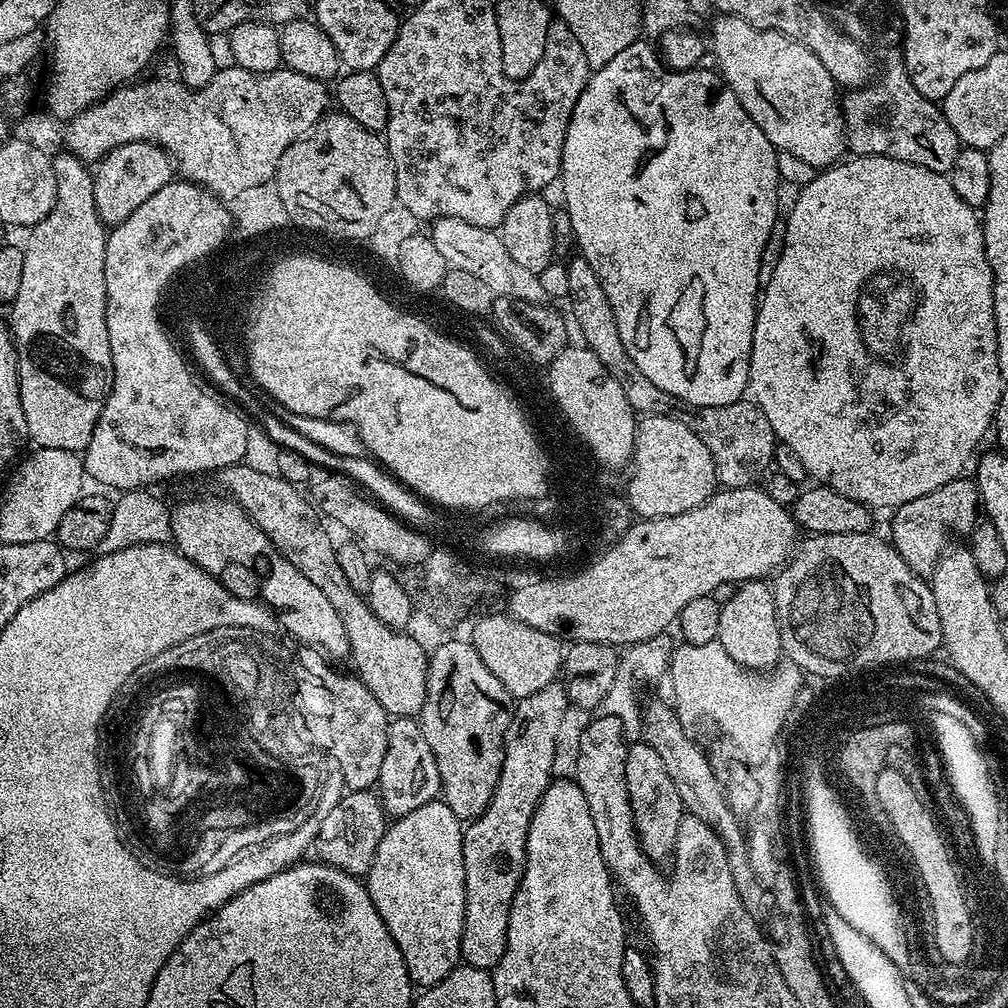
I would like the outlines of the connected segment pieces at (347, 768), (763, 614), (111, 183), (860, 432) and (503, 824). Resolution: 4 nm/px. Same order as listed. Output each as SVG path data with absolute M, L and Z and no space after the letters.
M355 675L344 679L348 688L348 700L344 700L344 728L340 728L340 740L336 740L336 754L330 758L335 767L342 770L344 787L349 792L367 792L377 787L382 770L382 758L386 758L388 725L390 717L386 710L370 694L370 690Z
M763 579L745 580L735 589L736 593L720 604L720 617L718 618L718 640L726 653L730 654L734 662L743 668L760 670L760 662L768 660L775 665L777 660L774 654L782 654L780 634L774 634L770 626L768 614L770 606L774 604L772 589Z
M149 140L123 144L95 165L92 178L94 204L98 206L98 214L105 225L115 226L130 218L130 214L134 214L134 210L138 210L138 206L150 198L150 194L158 194L158 190L171 184L173 179L174 161L163 148L151 144Z
M858 156L837 162L830 168L817 171L813 180L809 184L803 185L797 192L800 193L797 194L792 209L786 213L786 234L784 235L782 254L778 258L778 266L774 266L774 274L770 277L770 286L762 289L762 295L758 300L756 321L754 322L754 342L750 354L748 392L756 407L762 410L762 414L766 414L777 441L790 446L790 450L794 450L794 454L798 454L798 462L802 462L805 473L809 477L813 476L816 479L813 481L817 485L833 488L838 494L844 494L846 498L852 498L854 502L862 502L866 507L873 510L879 510L879 508L895 510L901 508L906 502L914 502L914 498L922 498L922 494L930 494L934 490L946 486L952 480L961 479L963 472L960 471L967 466L968 459L970 459L970 464L973 459L972 451L983 442L987 432L989 435L996 418L1000 395L1006 391L1006 381L1002 378L998 366L998 334L996 333L996 319L994 318L994 278L984 249L982 216L977 209L971 208L966 202L962 202L962 198L958 198L951 179L945 173L926 170L926 166L914 166L910 162L898 162L894 158L886 158L885 156Z
M563 683L542 686L535 694L516 700L504 739L504 761L494 798L478 819L464 828L464 925L461 961L469 968L495 969L506 950L510 906L524 873L526 838L542 794L552 783L556 743L570 705Z

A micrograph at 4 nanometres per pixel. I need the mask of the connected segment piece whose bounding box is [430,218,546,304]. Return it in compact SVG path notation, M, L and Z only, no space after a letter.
M442 218L435 221L431 228L434 246L438 246L442 258L446 258L449 269L457 268L466 270L466 274L474 274L474 278L479 278L481 282L486 282L486 286L490 286L493 297L509 296L527 304L545 303L546 297L538 273L526 270L526 266L521 266L511 256L499 231L470 226L470 222L462 222L460 218Z

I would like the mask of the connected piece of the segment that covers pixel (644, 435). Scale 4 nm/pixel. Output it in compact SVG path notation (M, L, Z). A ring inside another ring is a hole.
M640 416L634 438L636 473L630 478L626 495L632 502L629 509L642 520L686 514L694 506L702 506L717 491L716 467L706 442L694 434L690 426L669 416Z

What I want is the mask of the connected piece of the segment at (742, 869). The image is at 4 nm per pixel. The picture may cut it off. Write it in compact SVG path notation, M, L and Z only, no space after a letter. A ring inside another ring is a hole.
M667 699L665 700L656 700L653 702L652 708L645 707L643 709L643 743L654 746L658 758L662 758L662 762L666 766L666 774L670 774L670 779L674 781L674 786L678 789L678 798L682 798L685 813L697 816L702 822L706 822L706 826L710 826L710 830L714 830L714 834L718 834L718 838L722 838L728 851L730 874L734 874L734 882L744 884L742 892L748 890L746 896L750 902L754 902L754 908L765 909L770 904L770 898L764 897L763 888L760 888L757 880L753 879L752 859L747 854L748 849L743 842L743 829L740 829L737 822L734 822L733 815L729 815L729 809L724 807L726 789L720 785L719 778L716 777L711 764L704 757L699 746L691 740L693 737L690 732L680 724L679 718L676 716L676 709Z

